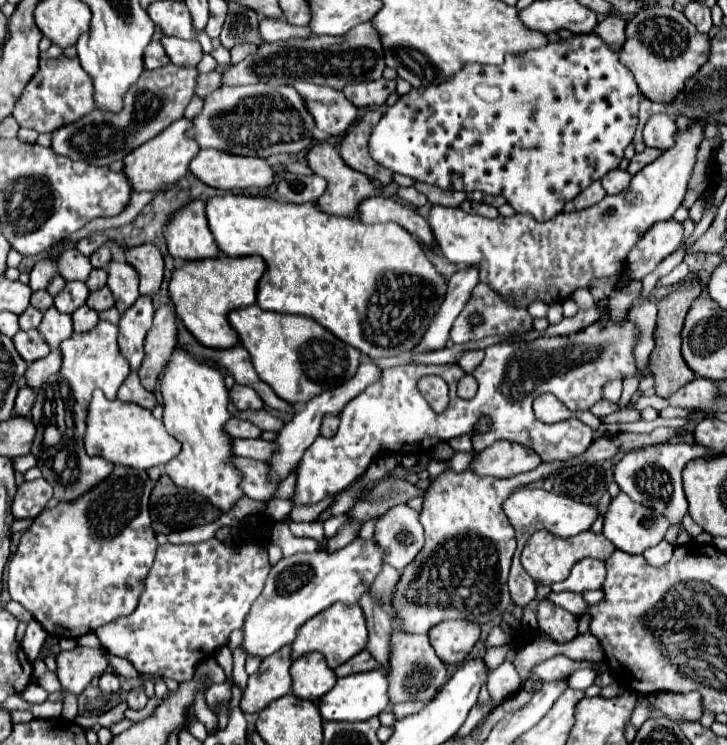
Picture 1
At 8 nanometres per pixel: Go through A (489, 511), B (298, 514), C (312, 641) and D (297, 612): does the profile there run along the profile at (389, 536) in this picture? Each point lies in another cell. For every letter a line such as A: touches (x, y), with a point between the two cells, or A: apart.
A: touches (423, 542)
B: apart
C: apart
D: touches (379, 547)

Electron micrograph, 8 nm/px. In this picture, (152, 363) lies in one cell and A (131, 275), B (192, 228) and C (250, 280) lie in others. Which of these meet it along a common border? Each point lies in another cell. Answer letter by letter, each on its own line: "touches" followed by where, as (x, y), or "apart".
A: apart
B: apart
C: touches (175, 310)

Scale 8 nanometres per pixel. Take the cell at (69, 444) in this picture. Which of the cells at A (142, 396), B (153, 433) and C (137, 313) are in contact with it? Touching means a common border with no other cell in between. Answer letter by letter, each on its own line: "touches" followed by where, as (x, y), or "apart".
A: touches (121, 384)
B: touches (85, 426)
C: touches (121, 350)

